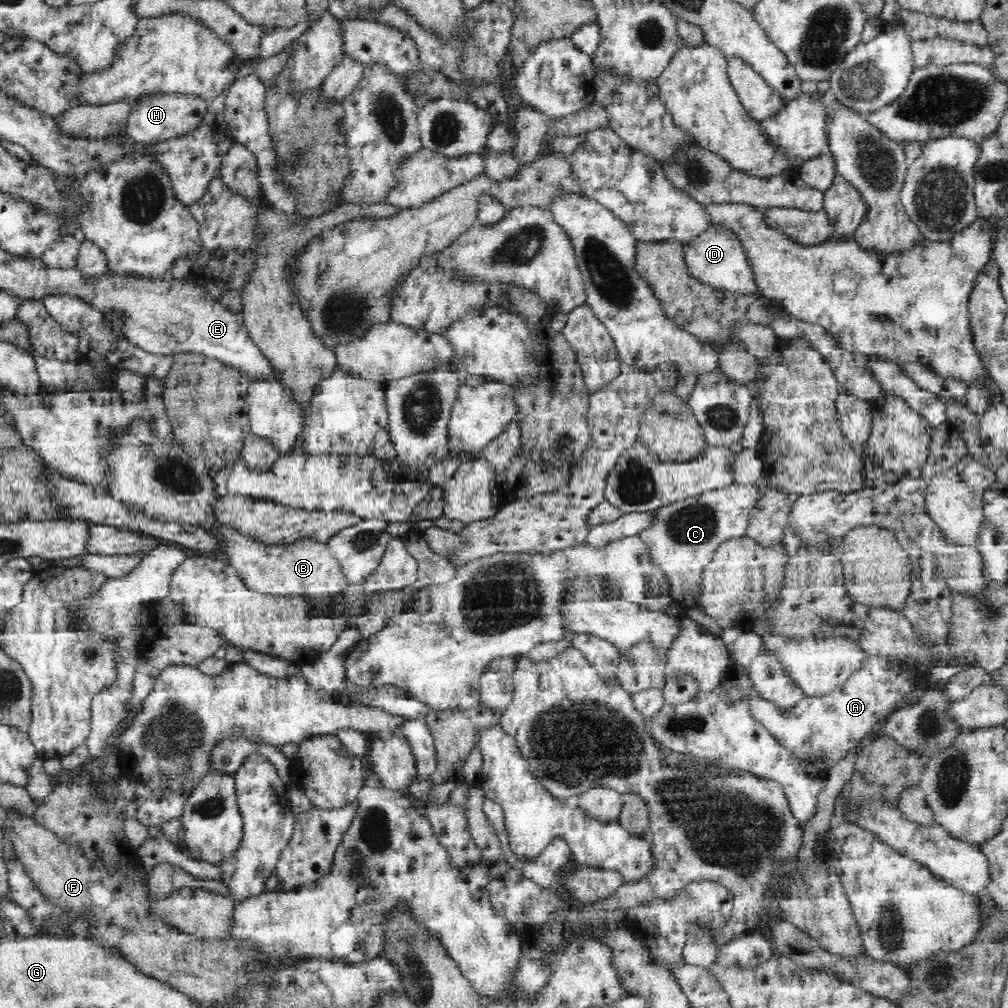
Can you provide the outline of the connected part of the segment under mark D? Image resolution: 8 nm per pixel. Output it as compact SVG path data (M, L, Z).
M718 225L708 227L706 231L698 233L683 245L683 255L687 271L700 283L704 283L715 291L730 294L758 294L758 285L744 254L743 246L737 236L728 229Z

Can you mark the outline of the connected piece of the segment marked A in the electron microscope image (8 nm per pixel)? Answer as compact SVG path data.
M869 655L862 661L859 669L830 694L816 697L805 697L790 711L778 711L771 703L756 695L748 675L748 668L731 662L726 669L732 671L732 680L721 683L728 692L735 689L740 695L747 696L751 704L752 715L776 737L778 743L790 749L802 762L818 764L819 770L825 773L846 754L864 740L874 726L883 723L892 712L898 711L907 704L910 698L920 698L925 690L920 688L920 681L910 679L910 671L902 665L894 665L885 655Z

